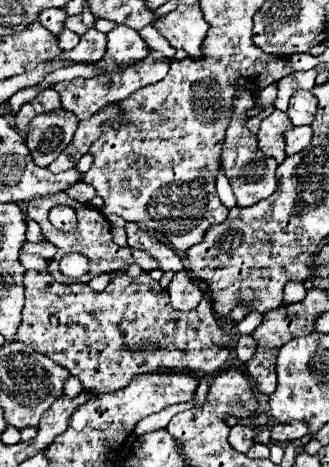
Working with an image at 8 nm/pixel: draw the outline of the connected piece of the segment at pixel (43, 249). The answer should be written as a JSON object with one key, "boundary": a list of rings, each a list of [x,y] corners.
{"boundary":[[[41,241],[41,243],[25,243],[21,247],[21,253],[35,253],[35,255],[41,255],[43,259],[51,261],[53,255],[55,255],[55,247],[49,243],[49,241]]]}

